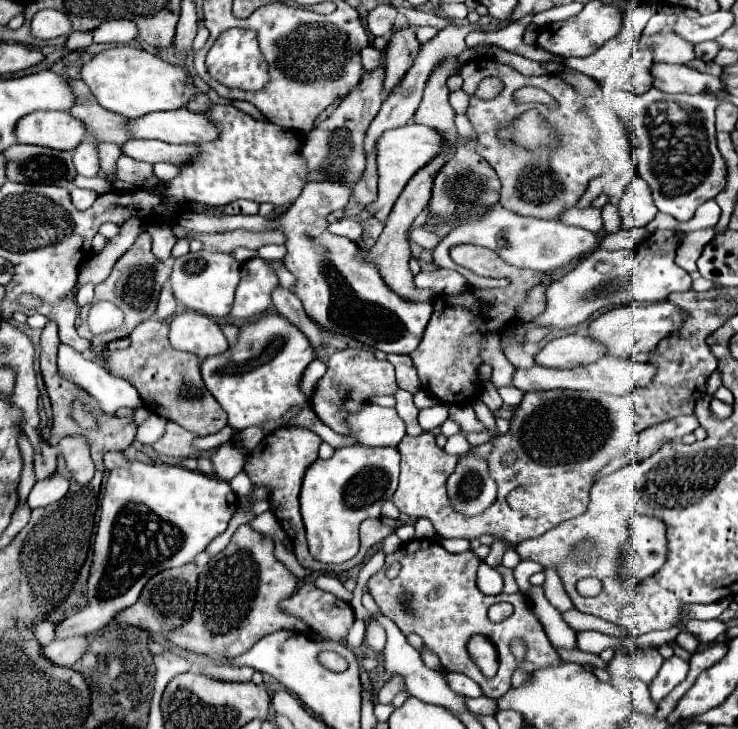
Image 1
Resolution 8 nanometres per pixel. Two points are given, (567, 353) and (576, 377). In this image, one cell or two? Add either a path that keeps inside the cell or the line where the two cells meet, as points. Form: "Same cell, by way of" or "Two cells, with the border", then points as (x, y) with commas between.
Two cells, with the border (535, 365), (544, 366), (547, 368), (571, 369), (578, 368), (579, 366), (588, 366), (593, 362), (598, 362), (599, 358), (605, 357)

